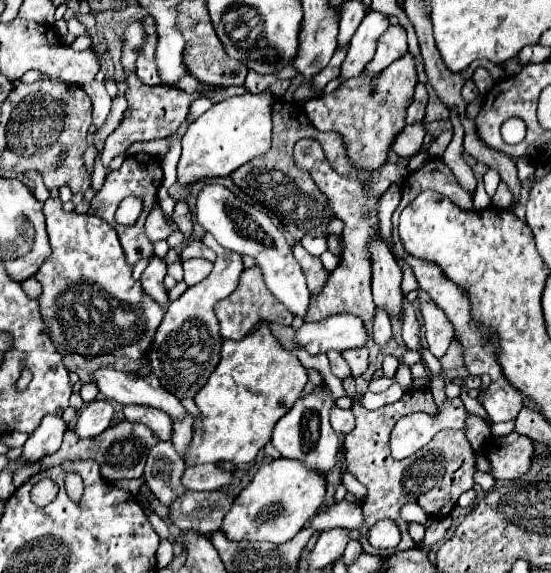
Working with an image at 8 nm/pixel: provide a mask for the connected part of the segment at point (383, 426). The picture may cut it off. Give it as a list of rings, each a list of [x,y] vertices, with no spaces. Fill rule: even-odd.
[[[410,389],[410,391],[406,391],[396,403],[384,405],[384,407],[380,407],[380,409],[376,409],[376,411],[368,411],[368,409],[364,409],[360,403],[354,403],[354,405],[352,405],[352,413],[354,413],[354,417],[356,417],[356,427],[344,437],[346,469],[368,489],[366,499],[362,501],[364,523],[362,523],[362,527],[360,527],[360,545],[362,545],[362,549],[364,549],[366,553],[370,553],[370,555],[388,557],[388,555],[392,555],[392,553],[396,553],[396,551],[406,551],[406,549],[414,549],[414,547],[416,547],[414,541],[408,541],[408,531],[406,531],[406,529],[408,529],[408,523],[404,523],[404,519],[400,517],[400,509],[402,509],[406,503],[418,503],[428,515],[446,517],[446,515],[456,507],[458,497],[460,497],[464,491],[468,491],[468,489],[474,487],[474,477],[472,477],[472,475],[474,475],[474,471],[476,471],[476,467],[474,467],[476,455],[474,455],[470,443],[466,441],[464,431],[440,431],[440,433],[436,433],[436,437],[434,437],[424,449],[420,449],[420,451],[414,453],[412,457],[408,457],[408,459],[404,459],[404,461],[392,459],[390,449],[388,449],[390,431],[394,429],[394,425],[396,425],[396,421],[398,421],[400,417],[410,415],[410,413],[416,413],[416,411],[424,411],[424,413],[428,413],[428,415],[436,415],[436,403],[434,403],[432,393],[430,393],[428,389]],[[384,517],[394,519],[394,521],[398,523],[400,531],[402,531],[402,541],[400,541],[400,545],[396,547],[396,551],[394,551],[394,549],[376,549],[376,547],[372,547],[372,545],[368,543],[368,537],[366,537],[366,535],[368,535],[368,529],[374,525],[374,521],[384,519]]]

